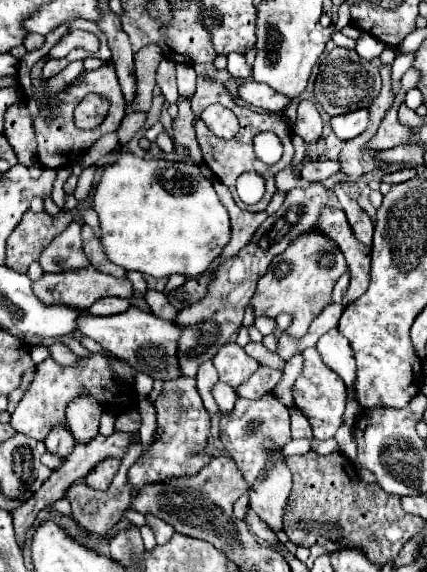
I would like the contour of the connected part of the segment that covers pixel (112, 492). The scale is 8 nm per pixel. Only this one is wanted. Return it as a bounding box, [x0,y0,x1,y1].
[64,444,142,536]

